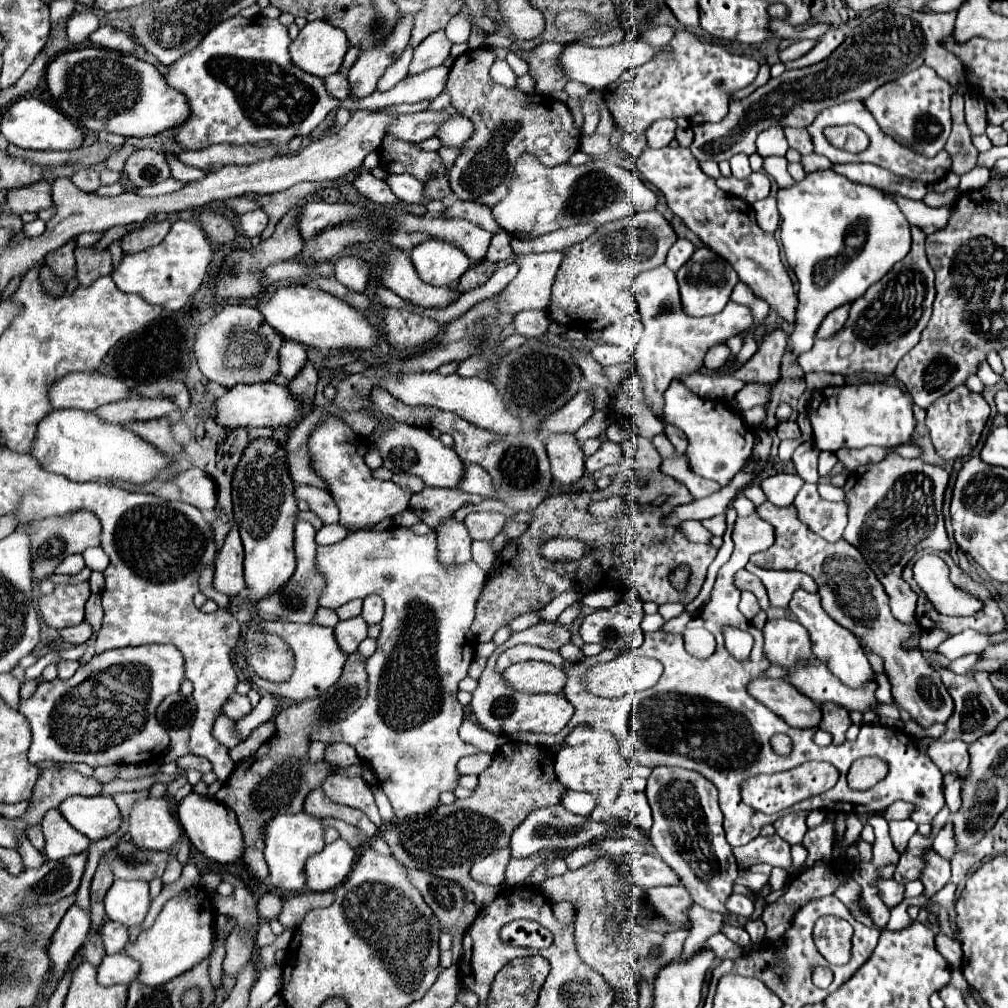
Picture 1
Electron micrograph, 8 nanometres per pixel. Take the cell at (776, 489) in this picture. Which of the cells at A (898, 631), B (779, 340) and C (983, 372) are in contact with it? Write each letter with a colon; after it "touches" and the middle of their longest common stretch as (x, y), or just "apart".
A: touches (778, 505)
B: apart
C: apart

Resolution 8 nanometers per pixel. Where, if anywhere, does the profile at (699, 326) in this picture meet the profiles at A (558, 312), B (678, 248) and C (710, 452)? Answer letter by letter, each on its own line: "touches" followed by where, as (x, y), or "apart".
A: touches (646, 270)
B: touches (669, 268)
C: touches (671, 422)

